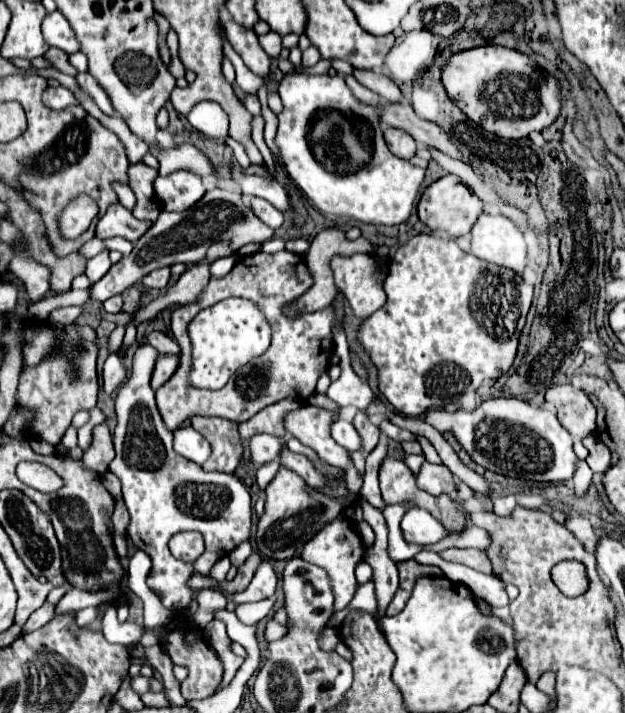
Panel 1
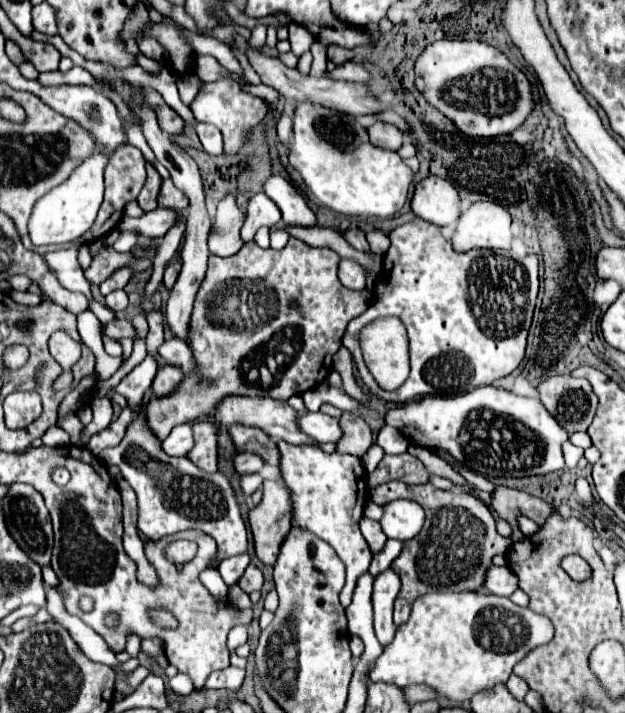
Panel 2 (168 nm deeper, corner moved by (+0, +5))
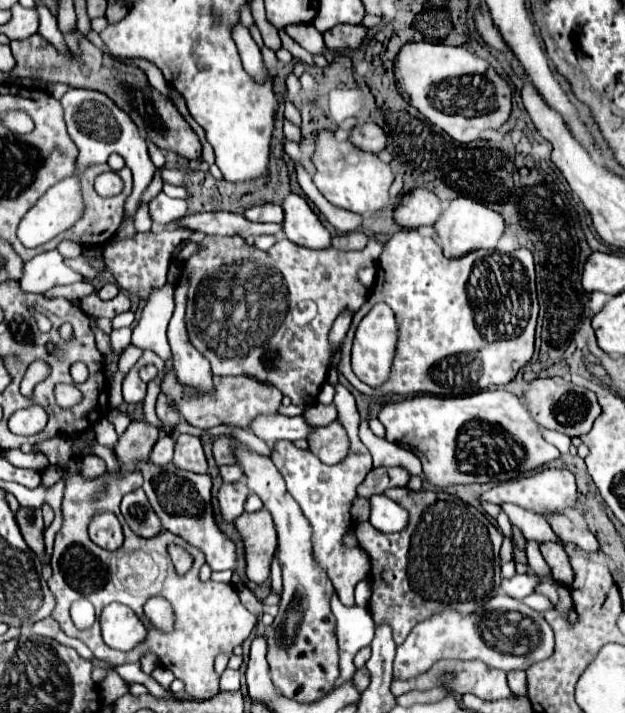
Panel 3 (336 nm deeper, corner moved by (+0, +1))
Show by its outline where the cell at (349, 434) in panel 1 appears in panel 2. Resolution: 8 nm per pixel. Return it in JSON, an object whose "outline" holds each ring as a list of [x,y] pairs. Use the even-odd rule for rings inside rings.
{"outline":[[[322,412],[300,416],[300,426],[308,436],[316,438],[318,442],[338,442],[344,434],[340,430],[340,420]]]}

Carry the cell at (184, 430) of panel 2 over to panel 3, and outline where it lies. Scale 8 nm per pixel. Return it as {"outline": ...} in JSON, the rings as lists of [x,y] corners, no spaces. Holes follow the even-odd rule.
{"outline":[[[160,436],[152,448],[152,454],[148,456],[152,464],[156,466],[164,466],[172,460],[172,454],[174,454],[174,438],[164,438]]]}

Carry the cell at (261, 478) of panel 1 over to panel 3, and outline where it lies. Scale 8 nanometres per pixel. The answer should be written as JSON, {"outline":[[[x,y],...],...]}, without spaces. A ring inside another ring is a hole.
{"outline":[[[234,482],[234,484],[222,484],[218,490],[218,504],[220,504],[220,514],[224,522],[232,522],[236,516],[244,512],[244,502],[248,498],[248,488],[244,482]]]}

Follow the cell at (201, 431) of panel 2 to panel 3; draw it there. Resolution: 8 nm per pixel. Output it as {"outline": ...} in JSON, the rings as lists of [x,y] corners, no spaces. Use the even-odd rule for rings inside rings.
{"outline":[[[180,434],[176,438],[176,444],[174,444],[174,458],[172,458],[172,462],[180,470],[206,474],[208,464],[206,464],[206,456],[204,456],[200,438],[192,436],[192,434]]]}

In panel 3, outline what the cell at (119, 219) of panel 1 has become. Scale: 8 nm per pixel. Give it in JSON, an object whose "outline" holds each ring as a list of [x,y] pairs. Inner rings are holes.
{"outline":[[[204,212],[204,214],[188,214],[180,222],[176,222],[182,228],[200,230],[204,234],[218,234],[218,236],[258,236],[258,234],[282,234],[282,224],[258,224],[250,222],[242,214],[234,212]]]}

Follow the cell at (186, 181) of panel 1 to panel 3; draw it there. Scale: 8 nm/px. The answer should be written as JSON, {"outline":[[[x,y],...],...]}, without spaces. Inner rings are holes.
{"outline":[[[164,192],[158,194],[152,202],[148,202],[148,208],[150,208],[150,218],[152,222],[160,224],[160,226],[166,226],[170,222],[176,222],[180,218],[186,216],[186,202],[184,200],[174,200],[174,198],[168,198]]]}

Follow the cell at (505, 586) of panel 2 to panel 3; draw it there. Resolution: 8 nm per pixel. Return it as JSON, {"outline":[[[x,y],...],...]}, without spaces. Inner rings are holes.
{"outline":[[[530,572],[528,574],[516,574],[512,580],[502,582],[502,590],[504,590],[504,594],[508,594],[512,598],[522,600],[524,596],[530,596],[536,590],[538,582],[540,582],[540,578],[536,574],[530,574]]]}

